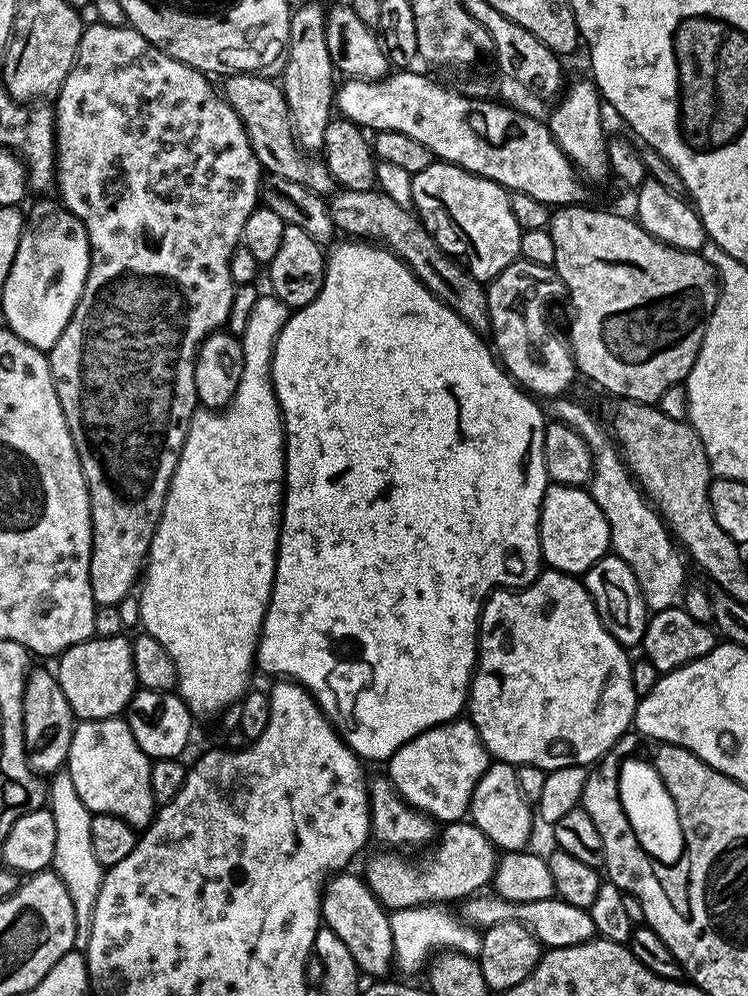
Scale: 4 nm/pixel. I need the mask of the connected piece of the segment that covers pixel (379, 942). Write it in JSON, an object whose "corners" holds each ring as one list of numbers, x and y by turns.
{"corners":[[344,870,333,875,320,893,320,914,323,927,334,930,338,938,350,950,354,962,361,973,368,978,384,978,393,971,396,955,394,954,394,934,390,934,390,912,370,890,363,875]]}

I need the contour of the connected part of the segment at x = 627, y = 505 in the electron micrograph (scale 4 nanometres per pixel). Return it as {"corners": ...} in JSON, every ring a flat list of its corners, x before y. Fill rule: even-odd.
{"corners":[[567,395,548,398,543,401,542,407,553,421,570,426,586,442,586,446,590,446,592,455,590,491,608,523,610,530,608,543,611,551,618,558,622,558,622,562,626,562,630,570,634,570,634,578,638,578,638,586,642,590,642,598,649,613,677,607,686,587,685,557,677,541,669,532,668,525,664,523,660,513,649,503,640,485,629,472,609,429,596,421,595,414,586,405,568,399]]}

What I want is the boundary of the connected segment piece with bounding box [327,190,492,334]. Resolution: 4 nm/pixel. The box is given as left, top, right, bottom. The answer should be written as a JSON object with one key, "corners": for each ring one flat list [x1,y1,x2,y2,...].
{"corners":[[340,190,327,203,337,233,345,232,348,235,345,237,348,238,361,236,364,240,381,240,392,251,391,255,395,259,401,260,441,302,450,306,450,310,454,310,454,314,461,316,475,332,484,334,491,329,492,319,488,313,487,287,481,281,475,280,468,273,465,265,461,264,459,260,455,260,450,254,446,254,446,250,442,250,442,246,438,246,438,242,428,233,426,226,417,218,411,207,403,208,381,190]]}

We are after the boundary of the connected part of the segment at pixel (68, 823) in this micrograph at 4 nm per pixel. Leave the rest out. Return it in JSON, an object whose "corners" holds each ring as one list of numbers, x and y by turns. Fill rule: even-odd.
{"corners":[[61,770,51,777,50,787,46,792,46,807,54,818,54,858,50,868,70,890,70,902,74,902,74,922,76,933,74,942,76,948,87,949,90,942,90,926,94,918,94,906,98,902,98,890,102,890,104,869,94,858,94,849,90,842,90,822,94,813,78,798,78,790,74,790,74,781,66,770],[52,783,52,784,51,784]]}

